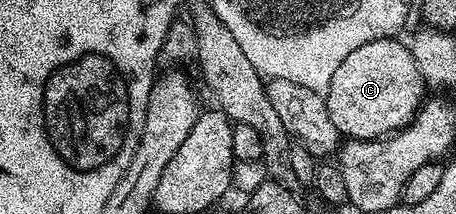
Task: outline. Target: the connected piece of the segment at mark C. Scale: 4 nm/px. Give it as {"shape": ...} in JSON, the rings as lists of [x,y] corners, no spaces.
{"shape":[[[384,37],[371,43],[363,43],[356,51],[351,51],[343,63],[331,75],[328,93],[324,94],[327,111],[331,111],[331,123],[341,132],[342,138],[354,141],[372,141],[386,135],[392,135],[399,129],[405,128],[426,100],[427,83],[421,78],[419,67],[415,67],[415,59],[411,55],[408,44],[404,40]]]}

